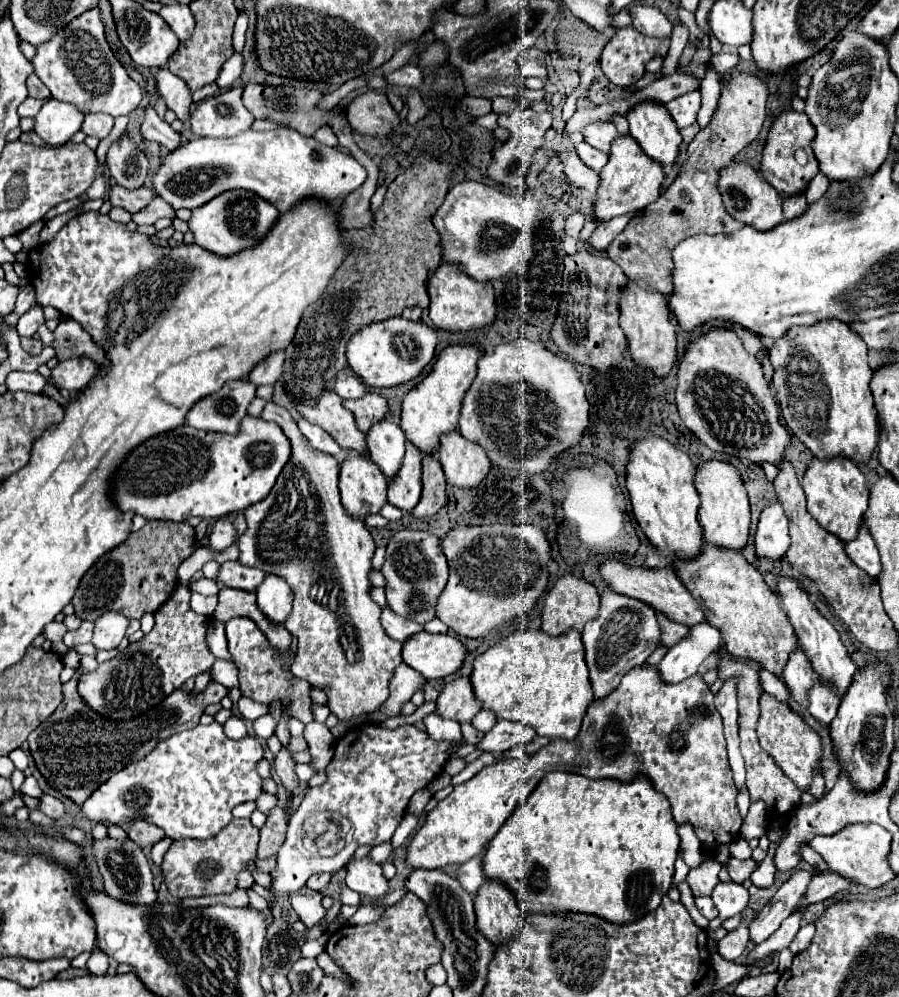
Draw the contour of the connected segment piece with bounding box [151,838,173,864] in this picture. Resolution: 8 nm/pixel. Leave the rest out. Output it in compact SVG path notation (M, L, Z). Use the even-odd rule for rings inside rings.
M163 838L157 846L153 846L151 848L151 860L155 862L155 864L161 864L161 860L163 860L163 854L165 854L165 850L169 850L169 846L173 844L173 840L171 838Z

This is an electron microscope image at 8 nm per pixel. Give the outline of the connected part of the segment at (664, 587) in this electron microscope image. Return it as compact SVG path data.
M607 558L605 564L601 566L601 576L607 580L607 584L625 596L637 598L641 602L645 602L647 606L651 606L653 610L665 614L667 618L671 618L673 622L685 624L685 626L695 626L705 620L705 614L699 608L699 602L695 602L695 598L691 596L691 592L685 588L685 584L681 582L681 578L677 576L677 572L669 570L669 568L659 568L659 570L651 570L651 568L633 568L627 566L621 560L613 560Z

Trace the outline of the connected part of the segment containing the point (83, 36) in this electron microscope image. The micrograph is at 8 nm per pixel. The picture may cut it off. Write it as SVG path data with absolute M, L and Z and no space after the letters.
M99 8L81 14L65 26L65 30L59 30L51 42L37 46L37 56L31 62L35 66L35 74L51 90L53 98L71 102L85 114L105 112L117 118L129 114L141 102L139 84L129 78L123 64L105 42L105 24Z

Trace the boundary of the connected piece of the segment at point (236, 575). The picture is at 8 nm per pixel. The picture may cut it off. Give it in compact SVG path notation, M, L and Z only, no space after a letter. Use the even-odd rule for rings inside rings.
M225 562L221 564L221 570L219 570L219 580L225 586L245 590L245 592L255 592L257 586L265 580L265 576L267 576L265 572L257 568L241 566L239 562Z

